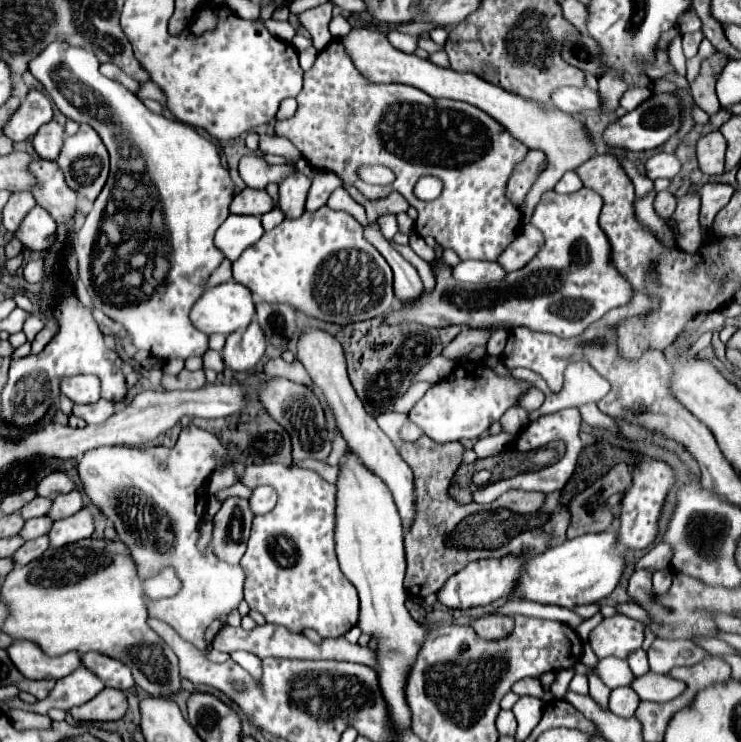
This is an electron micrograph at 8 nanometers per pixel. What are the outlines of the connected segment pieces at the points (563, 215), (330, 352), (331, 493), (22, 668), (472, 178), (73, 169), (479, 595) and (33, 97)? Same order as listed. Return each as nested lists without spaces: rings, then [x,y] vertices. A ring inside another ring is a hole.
[[[587,187],[569,195],[561,195],[553,189],[545,191],[531,217],[531,225],[543,231],[545,245],[535,261],[527,263],[521,271],[509,273],[509,283],[459,285],[451,275],[453,269],[445,265],[443,259],[433,259],[433,291],[425,289],[407,305],[393,307],[383,323],[397,325],[407,321],[437,329],[447,325],[503,325],[507,329],[525,325],[559,337],[577,337],[587,325],[615,307],[627,305],[633,297],[633,287],[615,269],[611,261],[611,243],[597,223],[601,205],[601,195]]]
[[[305,327],[301,331],[301,335],[299,335],[299,341],[297,341],[297,359],[303,363],[303,367],[307,369],[309,377],[321,389],[327,405],[335,413],[337,427],[339,427],[341,435],[345,437],[349,449],[353,453],[357,453],[357,457],[361,457],[361,461],[367,465],[367,469],[371,469],[375,475],[379,475],[387,483],[387,487],[391,489],[391,493],[395,497],[395,503],[399,507],[401,519],[403,521],[411,521],[411,517],[413,517],[413,503],[415,503],[415,487],[413,487],[411,469],[399,457],[397,447],[379,429],[375,419],[365,413],[365,407],[359,401],[357,393],[355,393],[355,389],[353,389],[353,385],[351,385],[351,381],[347,377],[345,355],[343,355],[341,343],[331,333],[323,331],[323,329]]]
[[[217,461],[217,469],[225,469],[227,465],[235,465],[239,481],[245,487],[271,485],[279,495],[273,511],[253,519],[247,551],[241,559],[249,609],[259,611],[267,623],[283,625],[291,633],[313,629],[321,637],[345,635],[357,625],[359,597],[353,583],[341,573],[335,555],[335,485],[327,483],[315,471],[287,467],[283,463],[243,467],[233,461]],[[287,509],[289,513],[297,509],[297,515],[285,515]]]
[[[15,641],[7,647],[7,655],[19,673],[27,679],[61,679],[81,667],[79,653],[71,651],[61,657],[47,657],[31,641]]]
[[[333,39],[319,53],[315,65],[305,71],[303,89],[297,95],[297,103],[297,113],[291,119],[277,121],[275,135],[289,139],[313,169],[335,173],[343,183],[353,185],[371,201],[385,199],[389,191],[401,193],[419,211],[415,227],[423,229],[423,237],[435,237],[443,249],[455,249],[461,259],[495,261],[521,231],[521,213],[511,201],[507,201],[505,187],[515,163],[525,157],[527,147],[511,137],[511,133],[507,133],[481,109],[463,101],[433,99],[427,93],[407,85],[371,83],[355,69],[337,39]],[[361,165],[389,167],[395,173],[393,185],[367,185],[357,177],[357,169]],[[423,175],[433,175],[443,181],[443,191],[433,201],[421,201],[413,193],[417,179]]]
[[[81,125],[77,135],[65,139],[63,149],[59,153],[59,167],[63,169],[65,181],[73,191],[77,191],[79,195],[83,195],[91,201],[97,199],[97,195],[101,193],[101,189],[107,181],[107,175],[109,175],[109,153],[93,127]]]
[[[507,555],[503,559],[473,561],[443,583],[443,587],[437,593],[439,603],[449,609],[471,609],[477,605],[487,605],[499,597],[511,597],[511,589],[515,583],[513,579],[519,575],[521,565],[523,565],[523,557],[515,557],[515,555]]]
[[[29,91],[25,101],[5,123],[3,135],[9,137],[13,143],[19,143],[25,141],[27,137],[33,137],[37,129],[43,123],[49,123],[51,119],[53,119],[53,105],[49,97],[41,91]]]

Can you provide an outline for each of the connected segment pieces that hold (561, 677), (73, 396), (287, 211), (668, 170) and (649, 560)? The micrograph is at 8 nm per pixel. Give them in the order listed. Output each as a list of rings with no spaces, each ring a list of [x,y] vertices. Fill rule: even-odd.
[[[567,669],[558,671],[556,673],[556,680],[550,686],[550,691],[556,699],[562,699],[569,689],[569,684],[575,674],[574,669]]]
[[[75,375],[61,379],[61,393],[73,403],[95,403],[101,399],[99,379],[91,375]]]
[[[295,173],[279,185],[279,209],[283,211],[285,219],[297,219],[303,215],[309,187],[311,179],[303,173]]]
[[[657,153],[645,161],[645,173],[651,181],[659,177],[671,179],[679,173],[679,169],[681,169],[681,163],[673,153]]]
[[[661,541],[636,562],[635,570],[649,568],[657,570],[665,569],[669,566],[672,556],[673,552],[671,547]]]

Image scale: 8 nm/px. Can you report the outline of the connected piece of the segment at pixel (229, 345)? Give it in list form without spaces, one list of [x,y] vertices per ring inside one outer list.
[[[253,319],[243,331],[233,331],[227,337],[223,349],[225,365],[233,371],[249,371],[261,361],[261,357],[265,355],[265,347],[265,335],[259,323]]]

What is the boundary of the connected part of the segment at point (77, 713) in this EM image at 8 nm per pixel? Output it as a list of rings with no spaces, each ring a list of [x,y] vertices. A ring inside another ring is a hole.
[[[103,689],[85,705],[71,709],[75,721],[117,721],[127,711],[127,697],[117,689]]]

